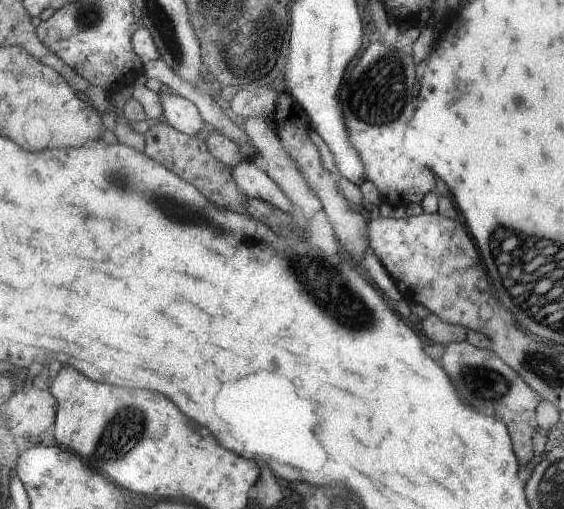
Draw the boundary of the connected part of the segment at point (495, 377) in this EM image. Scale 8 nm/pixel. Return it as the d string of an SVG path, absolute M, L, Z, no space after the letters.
M465 340L446 345L439 363L451 377L458 396L464 403L487 416L501 419L508 427L513 438L513 448L523 464L531 462L533 446L531 438L537 430L535 408L541 402L541 396L532 390L515 370L511 369L496 353L489 349L480 349Z

